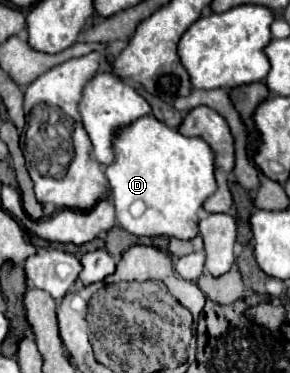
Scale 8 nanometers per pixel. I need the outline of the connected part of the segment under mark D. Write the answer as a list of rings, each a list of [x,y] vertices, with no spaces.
[[[153,114],[115,132],[115,160],[105,166],[105,176],[115,204],[117,222],[135,236],[173,236],[191,240],[199,234],[197,212],[217,190],[215,154],[203,138],[183,136]]]

